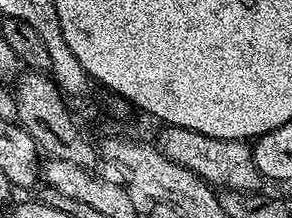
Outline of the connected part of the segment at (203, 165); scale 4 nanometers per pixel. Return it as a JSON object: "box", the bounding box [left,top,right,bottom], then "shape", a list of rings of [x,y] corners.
{"box":[155,125,258,188],"shape":[[[162,125],[155,137],[157,149],[163,152],[175,164],[187,168],[197,174],[204,182],[218,184],[225,188],[245,188],[252,178],[258,177],[257,165],[253,159],[253,147],[248,141],[239,138],[216,138],[203,136],[203,132],[195,132],[182,126]]]}

